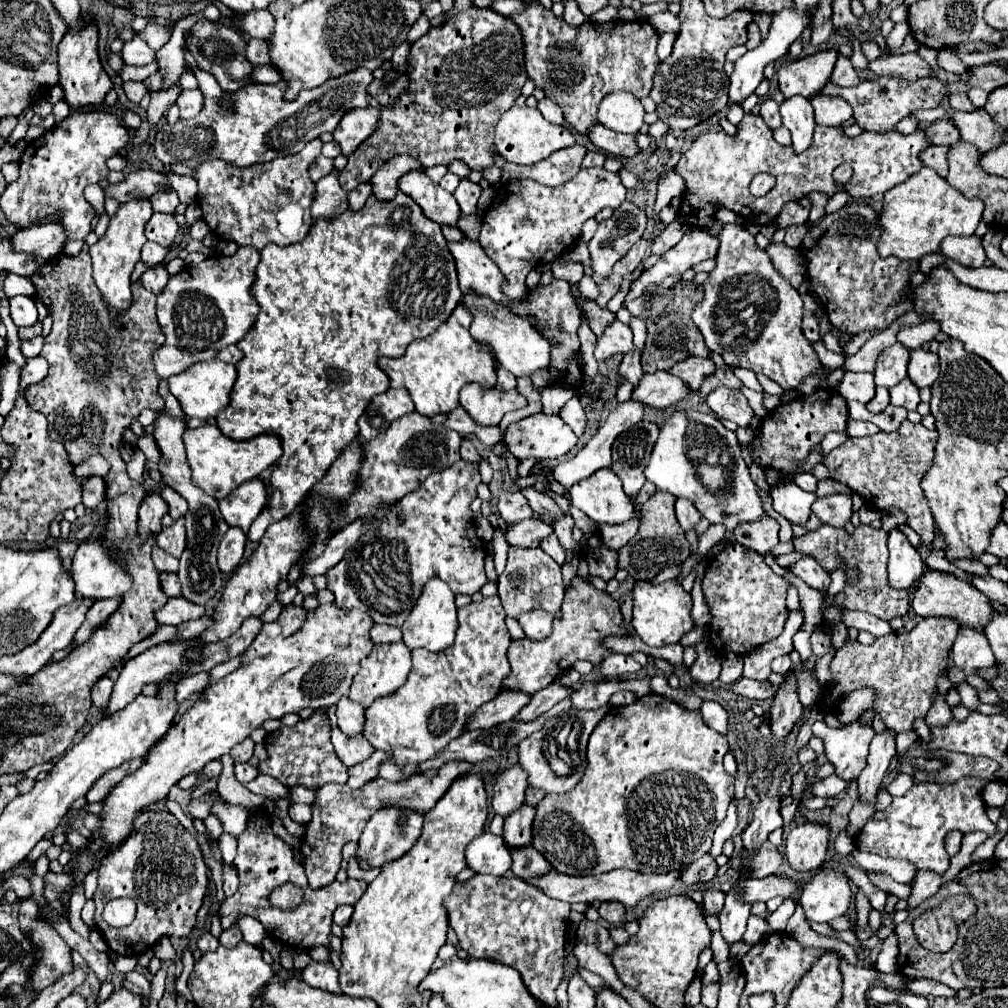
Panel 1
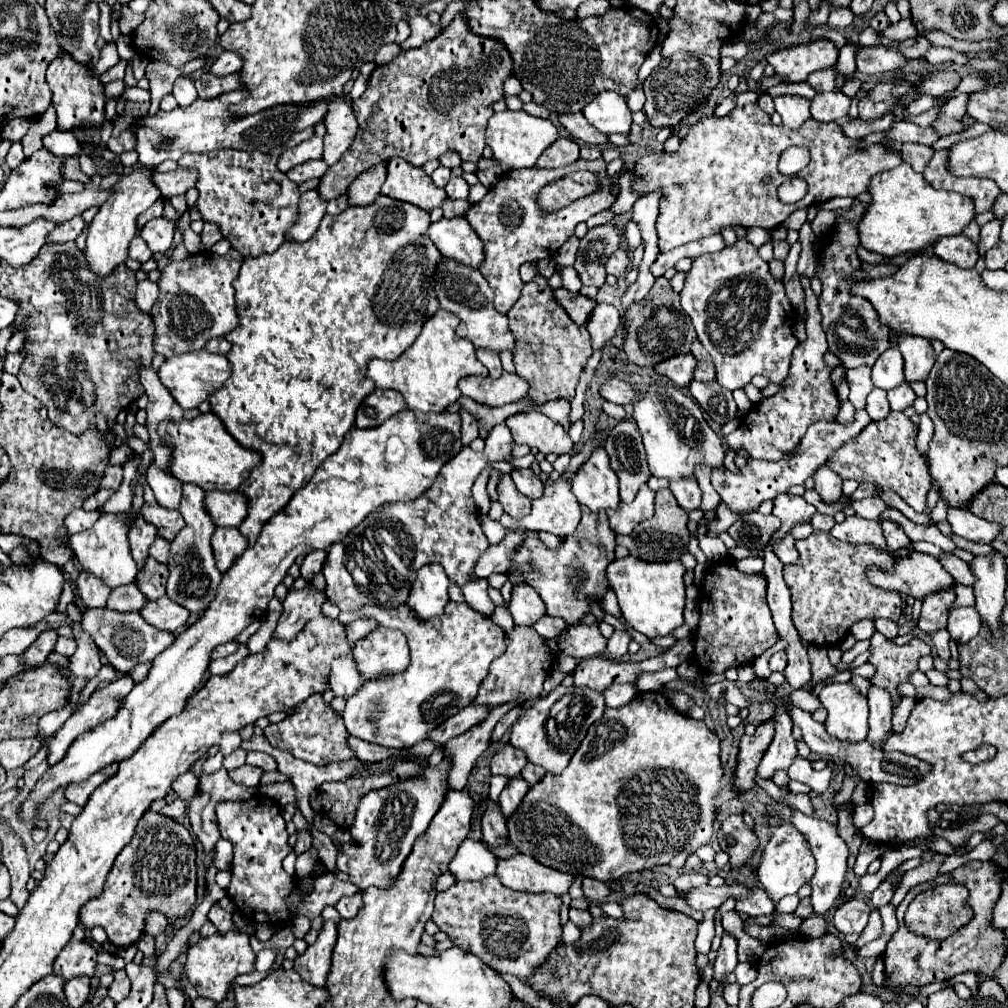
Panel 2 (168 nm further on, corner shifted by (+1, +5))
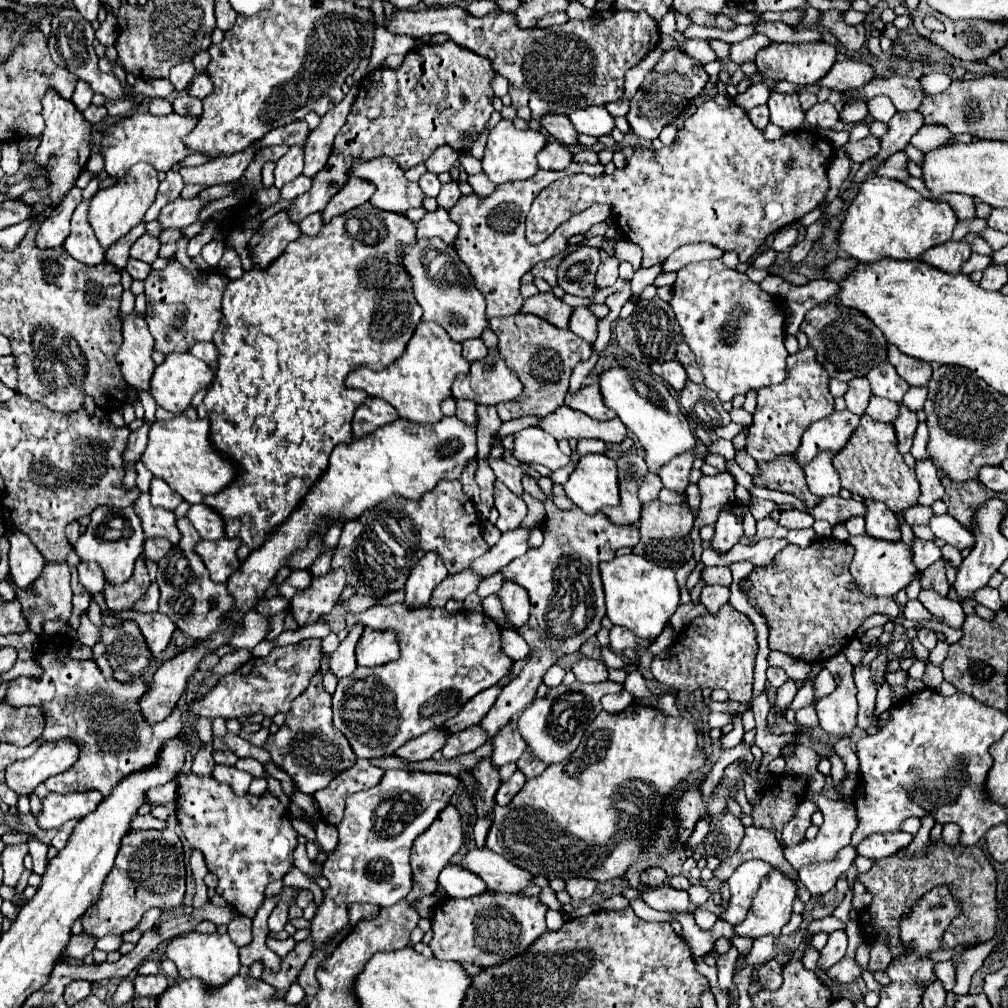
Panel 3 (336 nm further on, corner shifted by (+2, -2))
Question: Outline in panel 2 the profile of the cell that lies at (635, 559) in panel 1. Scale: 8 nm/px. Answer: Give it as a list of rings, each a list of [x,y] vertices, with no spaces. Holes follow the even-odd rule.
[[[660,489],[656,493],[656,513],[652,519],[642,521],[640,525],[634,527],[634,531],[630,535],[622,535],[616,537],[618,545],[624,545],[630,555],[644,559],[644,561],[674,561],[680,559],[684,553],[688,553],[688,513],[678,505],[678,501],[674,499],[670,489]]]

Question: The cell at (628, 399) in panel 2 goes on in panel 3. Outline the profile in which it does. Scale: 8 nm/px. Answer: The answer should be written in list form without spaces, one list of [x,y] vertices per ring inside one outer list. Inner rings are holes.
[[[597,382],[589,384],[589,386],[583,386],[575,394],[567,394],[565,406],[569,406],[569,408],[573,406],[575,410],[581,410],[587,416],[597,418],[597,420],[617,418],[617,414],[611,408],[607,408],[607,404],[605,404],[605,400],[601,396],[601,388],[599,388]]]

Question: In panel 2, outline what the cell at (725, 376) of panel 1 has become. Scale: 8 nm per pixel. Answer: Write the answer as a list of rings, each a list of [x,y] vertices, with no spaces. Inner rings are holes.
[[[696,341],[696,343],[690,347],[690,353],[692,353],[694,359],[698,361],[698,365],[696,365],[696,369],[694,369],[694,379],[702,382],[714,381],[714,377],[716,377],[714,363],[710,361],[710,355],[704,351],[704,347]]]

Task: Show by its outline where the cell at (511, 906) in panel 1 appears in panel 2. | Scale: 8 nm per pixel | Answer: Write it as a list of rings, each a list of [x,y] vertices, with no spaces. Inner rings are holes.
[[[490,875],[482,881],[454,883],[450,889],[438,893],[432,921],[454,945],[474,953],[492,969],[528,981],[561,941],[560,903],[560,897],[554,893],[512,891],[496,875]]]

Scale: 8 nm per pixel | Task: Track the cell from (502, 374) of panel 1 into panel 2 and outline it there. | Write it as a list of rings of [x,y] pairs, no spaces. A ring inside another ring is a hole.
[[[476,347],[476,357],[478,357],[478,361],[488,369],[488,373],[490,373],[490,377],[500,377],[500,373],[502,373],[502,365],[500,365],[500,357],[498,357],[498,353],[490,353],[488,349],[478,349]]]

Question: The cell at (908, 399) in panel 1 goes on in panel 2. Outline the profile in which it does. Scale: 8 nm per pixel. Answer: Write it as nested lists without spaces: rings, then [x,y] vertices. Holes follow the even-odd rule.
[[[902,383],[896,389],[888,391],[888,401],[890,401],[892,411],[904,411],[906,407],[910,407],[914,403],[914,399],[916,399],[916,395],[908,383]]]

